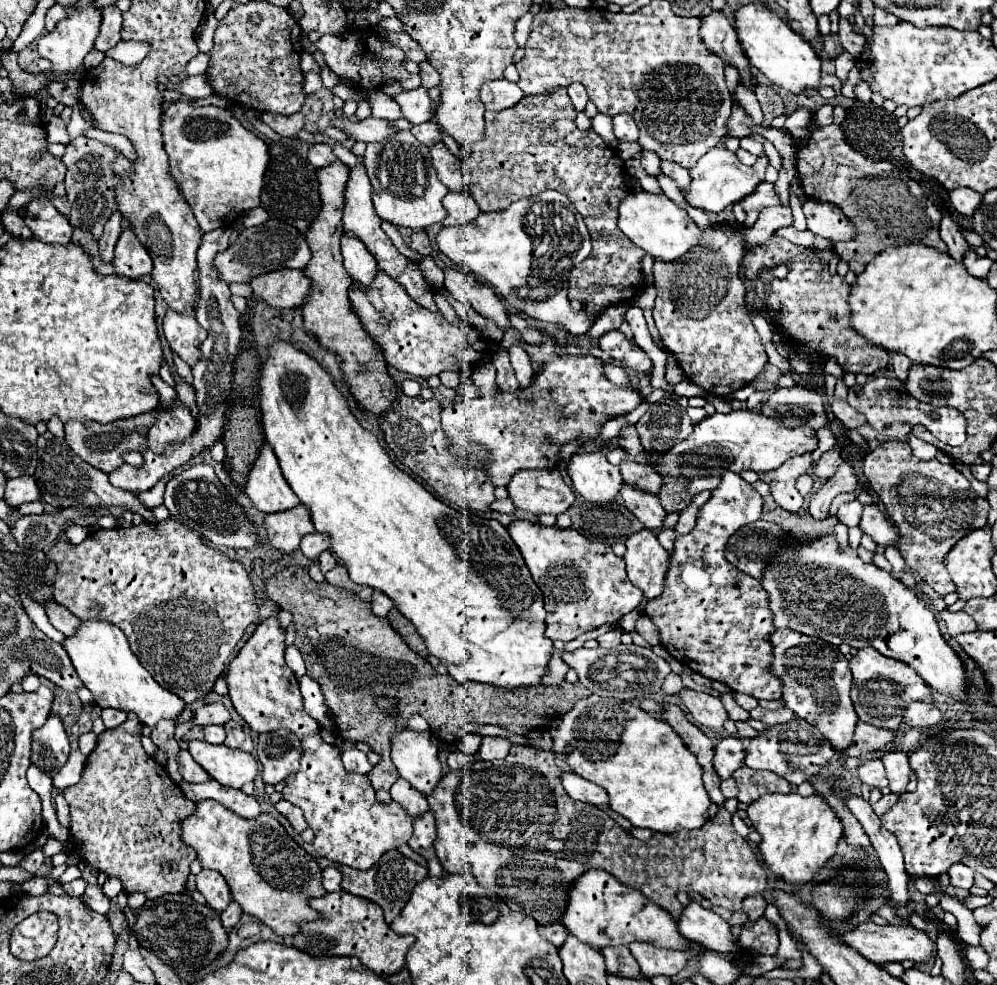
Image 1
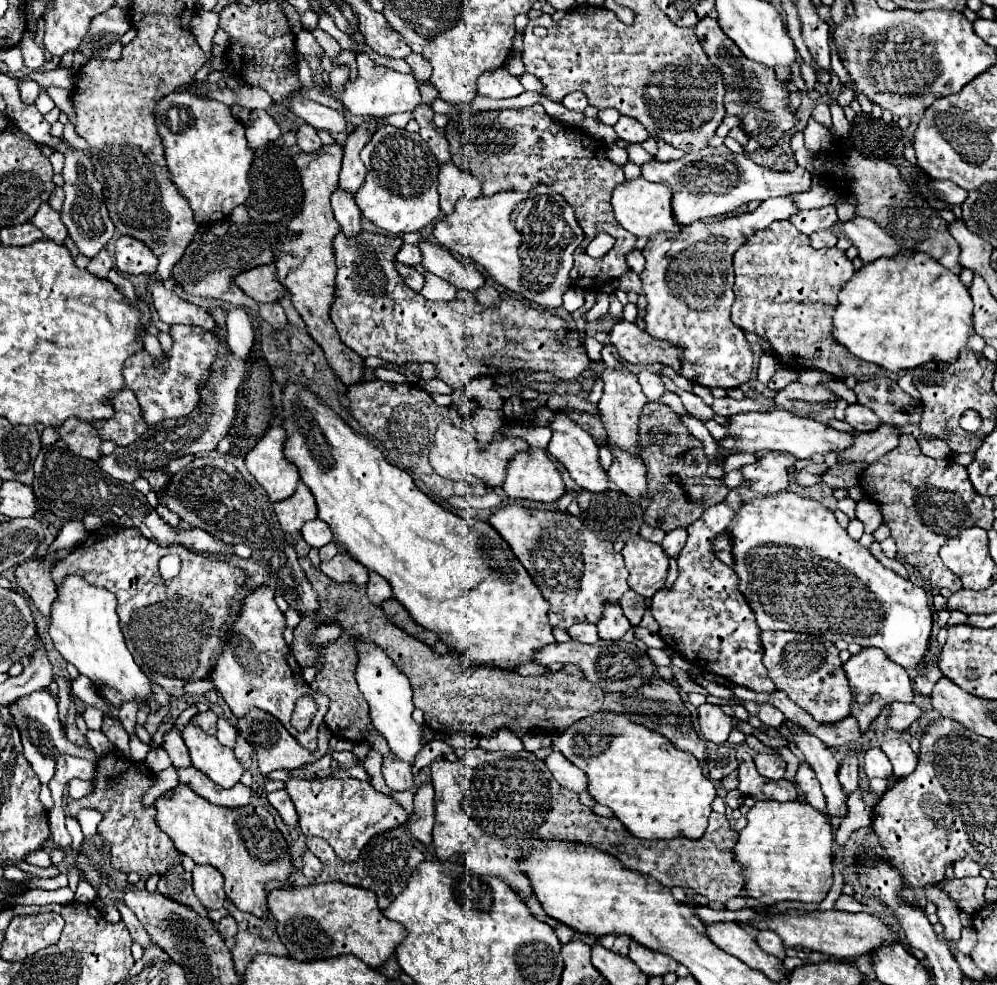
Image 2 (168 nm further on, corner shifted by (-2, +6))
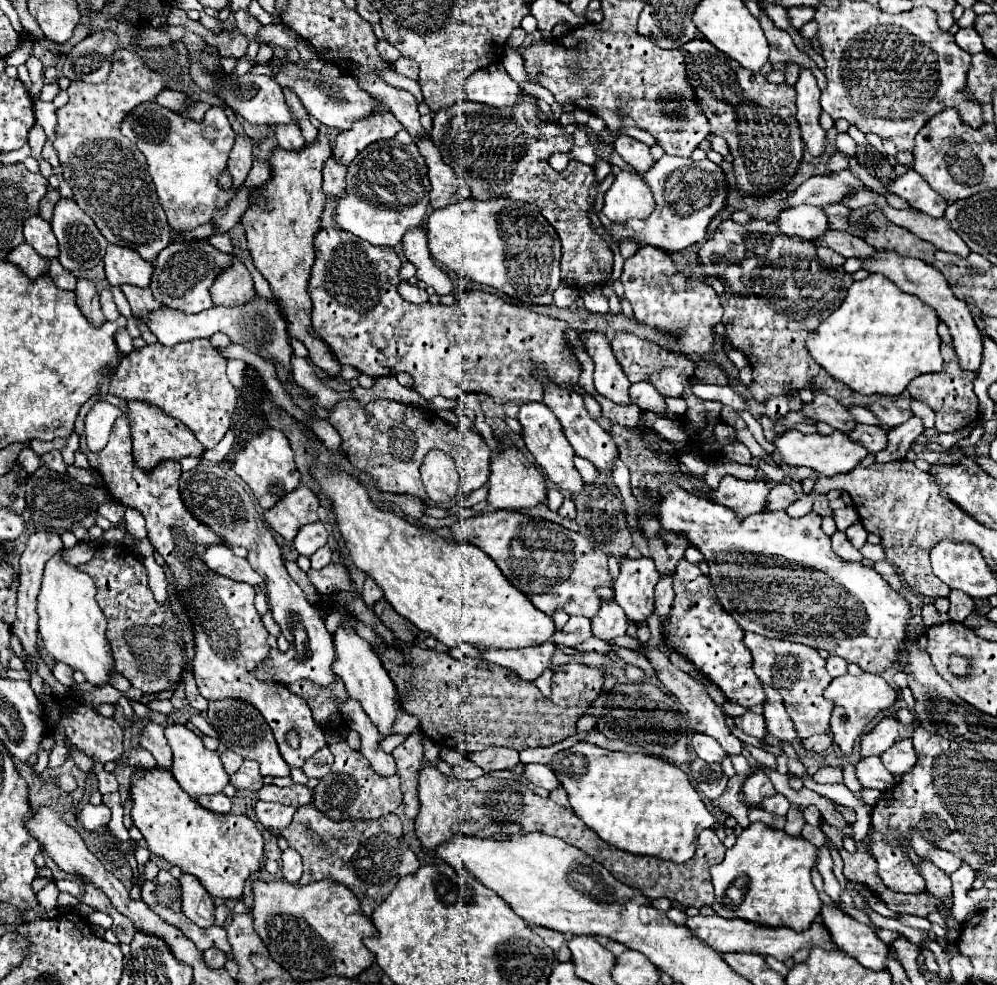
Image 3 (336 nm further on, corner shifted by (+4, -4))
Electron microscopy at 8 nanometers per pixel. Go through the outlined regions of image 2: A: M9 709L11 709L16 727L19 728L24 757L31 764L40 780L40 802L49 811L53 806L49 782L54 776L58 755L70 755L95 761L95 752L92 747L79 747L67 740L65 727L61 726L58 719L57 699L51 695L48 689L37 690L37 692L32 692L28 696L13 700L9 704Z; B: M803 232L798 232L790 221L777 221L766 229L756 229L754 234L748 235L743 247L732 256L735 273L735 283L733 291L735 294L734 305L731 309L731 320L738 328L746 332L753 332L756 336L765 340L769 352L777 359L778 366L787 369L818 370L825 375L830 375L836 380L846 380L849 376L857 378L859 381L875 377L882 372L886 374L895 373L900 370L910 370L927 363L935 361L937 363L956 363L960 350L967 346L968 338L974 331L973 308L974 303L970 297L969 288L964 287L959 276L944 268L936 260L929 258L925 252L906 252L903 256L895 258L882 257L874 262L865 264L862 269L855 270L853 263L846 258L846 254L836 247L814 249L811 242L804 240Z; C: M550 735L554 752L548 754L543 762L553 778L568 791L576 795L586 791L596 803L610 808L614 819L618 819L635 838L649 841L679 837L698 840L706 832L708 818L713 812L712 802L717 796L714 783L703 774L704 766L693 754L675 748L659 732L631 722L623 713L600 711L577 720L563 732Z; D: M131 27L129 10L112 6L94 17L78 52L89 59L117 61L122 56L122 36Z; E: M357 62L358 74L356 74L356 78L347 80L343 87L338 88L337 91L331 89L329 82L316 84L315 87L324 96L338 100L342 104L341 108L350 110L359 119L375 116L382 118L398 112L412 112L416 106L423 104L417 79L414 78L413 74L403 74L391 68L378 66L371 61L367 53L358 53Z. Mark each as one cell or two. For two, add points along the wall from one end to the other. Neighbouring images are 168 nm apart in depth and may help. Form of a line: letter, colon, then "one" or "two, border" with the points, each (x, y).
A: one
B: two, border (855, 271), (837, 293), (831, 316), (831, 337), (850, 353), (875, 363), (882, 371)
C: two, border (554, 749), (558, 750), (584, 772), (586, 790)
D: one
E: one

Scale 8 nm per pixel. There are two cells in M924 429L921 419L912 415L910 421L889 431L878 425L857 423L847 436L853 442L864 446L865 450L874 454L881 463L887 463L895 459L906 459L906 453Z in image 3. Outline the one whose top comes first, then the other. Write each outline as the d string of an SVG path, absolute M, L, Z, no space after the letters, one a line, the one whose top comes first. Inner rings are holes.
M914 415L910 421L889 429L886 448L876 452L876 459L881 463L892 462L895 459L906 459L906 453L914 445L914 440L924 432L924 429L921 419Z
M857 423L854 429L847 433L847 436L874 455L887 445L887 431L878 425Z

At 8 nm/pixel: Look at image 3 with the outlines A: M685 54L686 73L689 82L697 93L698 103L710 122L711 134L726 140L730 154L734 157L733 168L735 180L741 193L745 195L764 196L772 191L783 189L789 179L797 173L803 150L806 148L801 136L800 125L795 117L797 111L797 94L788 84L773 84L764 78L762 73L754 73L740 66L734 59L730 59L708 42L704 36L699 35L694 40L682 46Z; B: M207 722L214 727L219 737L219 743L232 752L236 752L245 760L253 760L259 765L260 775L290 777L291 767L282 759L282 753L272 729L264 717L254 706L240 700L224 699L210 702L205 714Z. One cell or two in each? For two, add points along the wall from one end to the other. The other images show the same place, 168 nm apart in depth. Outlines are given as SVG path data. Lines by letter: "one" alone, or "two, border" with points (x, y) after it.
A: one
B: one

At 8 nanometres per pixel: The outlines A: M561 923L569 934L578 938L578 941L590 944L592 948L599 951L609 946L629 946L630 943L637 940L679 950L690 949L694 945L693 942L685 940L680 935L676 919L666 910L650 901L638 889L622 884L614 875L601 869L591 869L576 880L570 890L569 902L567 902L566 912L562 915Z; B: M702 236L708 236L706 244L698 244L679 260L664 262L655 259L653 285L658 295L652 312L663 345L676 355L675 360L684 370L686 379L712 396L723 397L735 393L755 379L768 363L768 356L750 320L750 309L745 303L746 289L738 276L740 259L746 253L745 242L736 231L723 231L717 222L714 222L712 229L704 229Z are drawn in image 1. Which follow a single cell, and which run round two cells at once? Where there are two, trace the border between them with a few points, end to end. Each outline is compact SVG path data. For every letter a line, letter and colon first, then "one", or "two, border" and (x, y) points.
A: one
B: one

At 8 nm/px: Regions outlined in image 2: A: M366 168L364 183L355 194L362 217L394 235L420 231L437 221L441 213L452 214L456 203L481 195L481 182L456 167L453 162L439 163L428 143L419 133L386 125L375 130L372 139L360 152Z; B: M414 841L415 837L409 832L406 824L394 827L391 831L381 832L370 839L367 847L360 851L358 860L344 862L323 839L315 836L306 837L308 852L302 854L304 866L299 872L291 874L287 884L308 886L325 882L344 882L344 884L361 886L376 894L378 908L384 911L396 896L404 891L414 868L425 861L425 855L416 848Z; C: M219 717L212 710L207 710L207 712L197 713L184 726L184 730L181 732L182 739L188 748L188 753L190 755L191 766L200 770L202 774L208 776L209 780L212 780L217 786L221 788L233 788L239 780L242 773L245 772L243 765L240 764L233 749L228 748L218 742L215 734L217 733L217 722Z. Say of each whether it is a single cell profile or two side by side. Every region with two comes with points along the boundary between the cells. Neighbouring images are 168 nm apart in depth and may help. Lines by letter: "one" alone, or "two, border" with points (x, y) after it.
A: two, border (439, 163), (436, 189), (441, 212)
B: two, border (308, 851), (317, 857), (322, 869), (315, 878), (309, 878), (299, 872)
C: two, border (191, 721), (208, 734), (214, 736)

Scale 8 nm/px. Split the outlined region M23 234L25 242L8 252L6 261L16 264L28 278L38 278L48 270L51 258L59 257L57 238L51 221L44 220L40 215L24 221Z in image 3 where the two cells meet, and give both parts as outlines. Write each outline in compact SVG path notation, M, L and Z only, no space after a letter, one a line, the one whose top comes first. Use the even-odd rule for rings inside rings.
M40 215L32 216L24 221L23 234L31 249L46 261L59 257L59 245L51 221L44 220Z
M26 241L8 252L6 261L16 264L31 279L45 274L49 268L49 261L42 258L36 250L31 249Z

